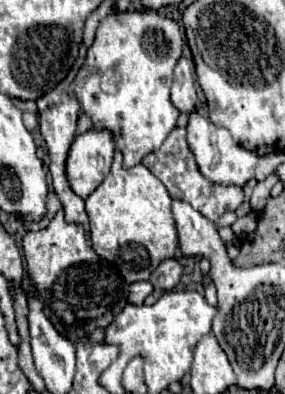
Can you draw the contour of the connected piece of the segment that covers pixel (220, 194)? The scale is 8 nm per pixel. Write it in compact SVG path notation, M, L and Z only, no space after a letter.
M175 127L169 137L163 141L163 145L149 153L145 159L143 159L143 165L167 187L169 195L173 199L181 199L181 201L187 201L193 209L197 209L203 217L207 217L211 223L217 225L219 217L225 213L225 211L237 211L237 207L243 203L243 189L237 187L237 185L231 185L231 187L223 187L223 185L215 185L211 181L207 181L201 173L199 173L199 167L195 163L195 157L187 145L187 139L185 139L185 129L183 127Z

